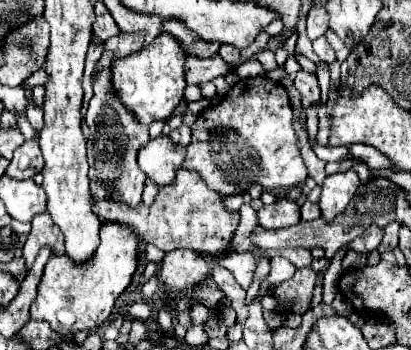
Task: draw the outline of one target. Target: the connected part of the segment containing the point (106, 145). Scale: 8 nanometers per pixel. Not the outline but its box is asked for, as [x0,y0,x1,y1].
[86,50,150,206]

